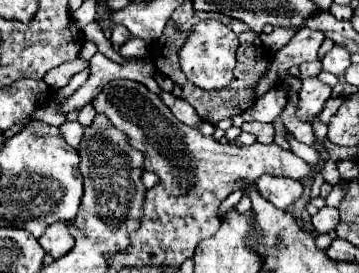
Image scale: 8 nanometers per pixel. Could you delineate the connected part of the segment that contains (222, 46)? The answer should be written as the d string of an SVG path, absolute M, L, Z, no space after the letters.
M216 19L201 21L191 29L187 41L179 49L181 69L197 87L201 87L205 91L223 89L233 79L237 47L239 47L239 41L227 25L219 23L219 20Z

